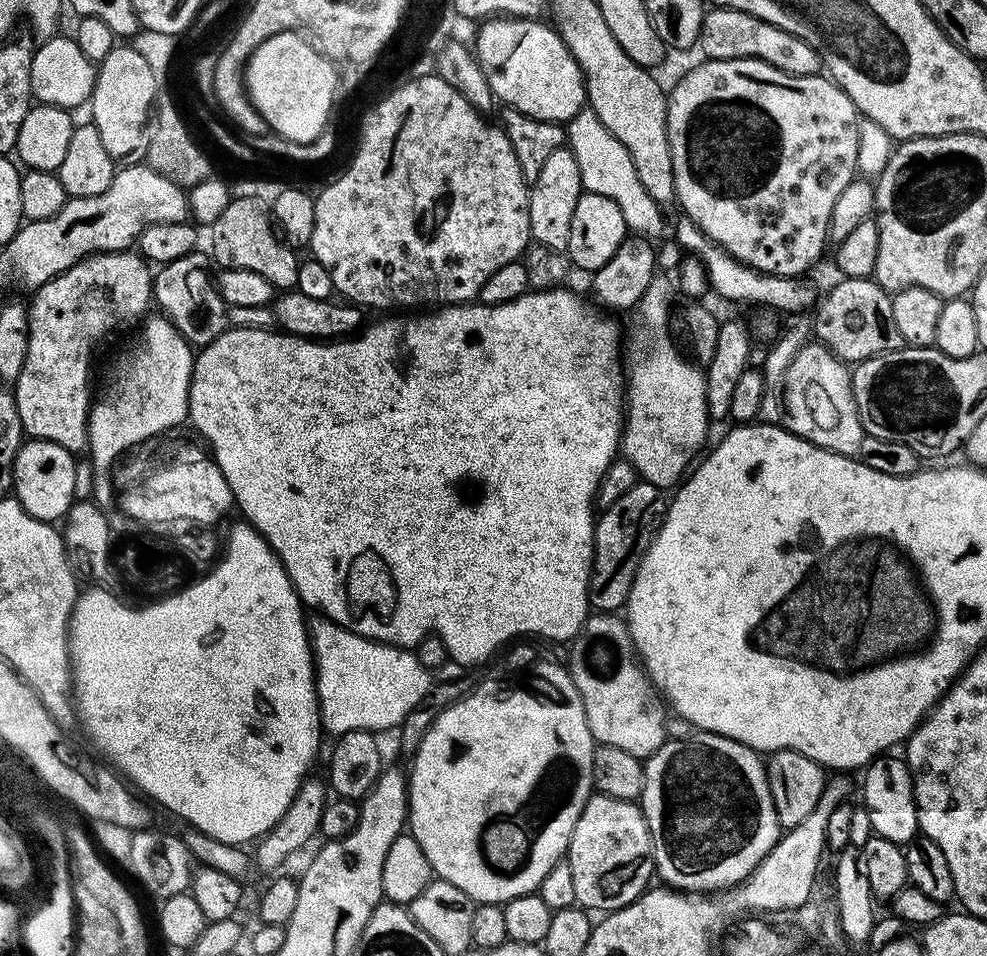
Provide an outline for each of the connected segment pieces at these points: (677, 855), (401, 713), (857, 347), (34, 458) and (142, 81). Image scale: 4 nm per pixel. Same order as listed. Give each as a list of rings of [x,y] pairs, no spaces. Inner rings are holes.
[[[701,731],[692,735],[696,736],[688,736],[685,740],[665,739],[664,745],[654,755],[647,757],[644,765],[642,807],[652,839],[652,863],[655,875],[657,877],[661,876],[664,879],[661,881],[673,890],[689,894],[720,894],[741,884],[754,871],[762,862],[762,858],[766,858],[766,854],[770,854],[772,847],[780,841],[782,829],[774,806],[774,798],[770,794],[765,761],[753,749],[747,748],[745,744],[734,742],[725,736],[716,736],[713,732]]]
[[[327,618],[317,621],[311,625],[310,639],[323,731],[343,734],[362,730],[381,734],[387,728],[399,729],[410,710],[431,690],[433,673],[422,666],[415,651],[359,636]]]
[[[849,276],[837,281],[825,296],[823,293],[814,308],[814,336],[819,343],[837,359],[852,366],[905,347],[894,322],[892,296],[884,291],[884,287],[867,276]]]
[[[28,438],[25,441],[24,445],[21,443],[17,447],[16,457],[12,460],[12,492],[14,497],[34,518],[49,522],[63,521],[76,500],[74,474],[78,463],[77,457],[49,440]]]
[[[133,46],[114,47],[104,60],[99,61],[96,86],[90,101],[90,122],[101,135],[102,146],[106,146],[106,154],[110,154],[112,161],[127,161],[132,158],[127,156],[141,151],[145,143],[145,125],[150,120],[157,95],[157,69],[150,69],[149,63]]]

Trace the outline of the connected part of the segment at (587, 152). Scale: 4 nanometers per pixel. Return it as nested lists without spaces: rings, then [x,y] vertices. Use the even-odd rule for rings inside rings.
[[[583,108],[572,120],[567,121],[566,140],[579,164],[583,189],[617,202],[623,220],[631,231],[658,240],[664,230],[663,211],[639,182],[629,152],[602,126],[592,109]]]

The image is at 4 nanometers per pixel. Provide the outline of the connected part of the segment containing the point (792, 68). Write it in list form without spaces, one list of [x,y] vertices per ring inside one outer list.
[[[712,6],[705,11],[699,46],[709,60],[761,60],[782,70],[787,76],[815,76],[822,68],[816,50],[802,42],[802,38],[778,26],[770,26],[770,22],[762,22],[762,18],[754,18],[754,14],[746,14],[733,8]]]

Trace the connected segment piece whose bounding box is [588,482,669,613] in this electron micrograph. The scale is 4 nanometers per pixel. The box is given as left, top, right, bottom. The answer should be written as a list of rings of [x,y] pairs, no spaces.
[[[637,482],[633,488],[626,490],[626,494],[622,494],[622,498],[618,498],[618,502],[614,502],[614,506],[599,513],[588,583],[588,602],[596,612],[615,613],[627,605],[638,566],[668,513],[669,501],[664,500],[664,496],[665,493],[653,484]]]

